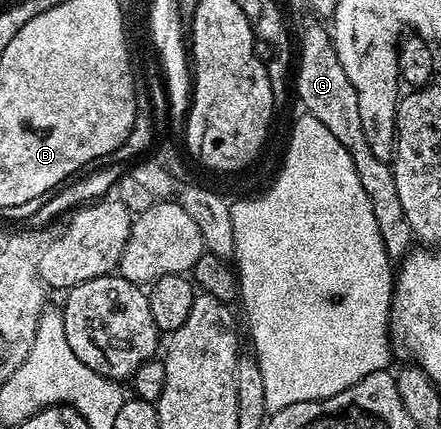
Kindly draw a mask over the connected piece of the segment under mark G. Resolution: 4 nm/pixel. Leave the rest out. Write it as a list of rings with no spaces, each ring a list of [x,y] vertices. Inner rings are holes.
[[[313,22],[317,24],[309,25],[301,34],[301,42],[297,48],[297,63],[295,66],[296,72],[293,76],[293,90],[297,92],[297,96],[300,102],[303,104],[304,108],[302,108],[308,115],[311,115],[319,120],[319,122],[323,123],[323,126],[327,127],[327,130],[330,130],[331,134],[335,135],[335,138],[339,140],[339,142],[343,143],[344,148],[347,150],[347,154],[351,154],[351,162],[355,162],[355,172],[359,174],[359,182],[363,185],[364,192],[367,193],[367,198],[371,202],[371,210],[375,214],[375,222],[379,222],[379,234],[383,237],[383,246],[387,250],[387,254],[389,255],[390,261],[400,262],[405,259],[406,256],[409,255],[411,249],[415,244],[415,237],[413,231],[411,230],[411,222],[407,222],[407,214],[403,214],[403,206],[399,203],[399,189],[395,187],[395,174],[393,173],[393,169],[391,167],[390,161],[384,160],[383,158],[375,158],[375,153],[372,152],[371,146],[367,145],[367,134],[363,131],[362,122],[360,121],[360,111],[359,111],[359,100],[358,94],[355,93],[355,86],[352,86],[351,82],[347,78],[347,74],[343,71],[343,66],[339,63],[338,55],[335,54],[335,48],[333,46],[333,39],[330,31],[325,27],[325,29],[319,25],[322,23]]]

